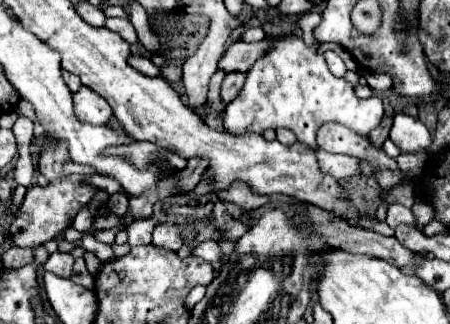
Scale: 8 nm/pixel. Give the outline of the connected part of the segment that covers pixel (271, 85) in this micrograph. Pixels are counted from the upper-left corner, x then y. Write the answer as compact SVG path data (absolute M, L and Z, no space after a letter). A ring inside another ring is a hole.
M299 37L279 39L273 49L267 51L249 71L241 93L225 107L223 127L231 135L239 133L263 133L265 129L291 129L297 141L309 145L319 161L321 171L335 179L347 179L361 175L355 157L333 155L317 147L315 135L323 123L335 121L347 125L355 133L369 135L383 119L383 103L379 97L359 99L353 93L353 85L333 77L327 69L323 55L317 53L319 43L307 47Z

